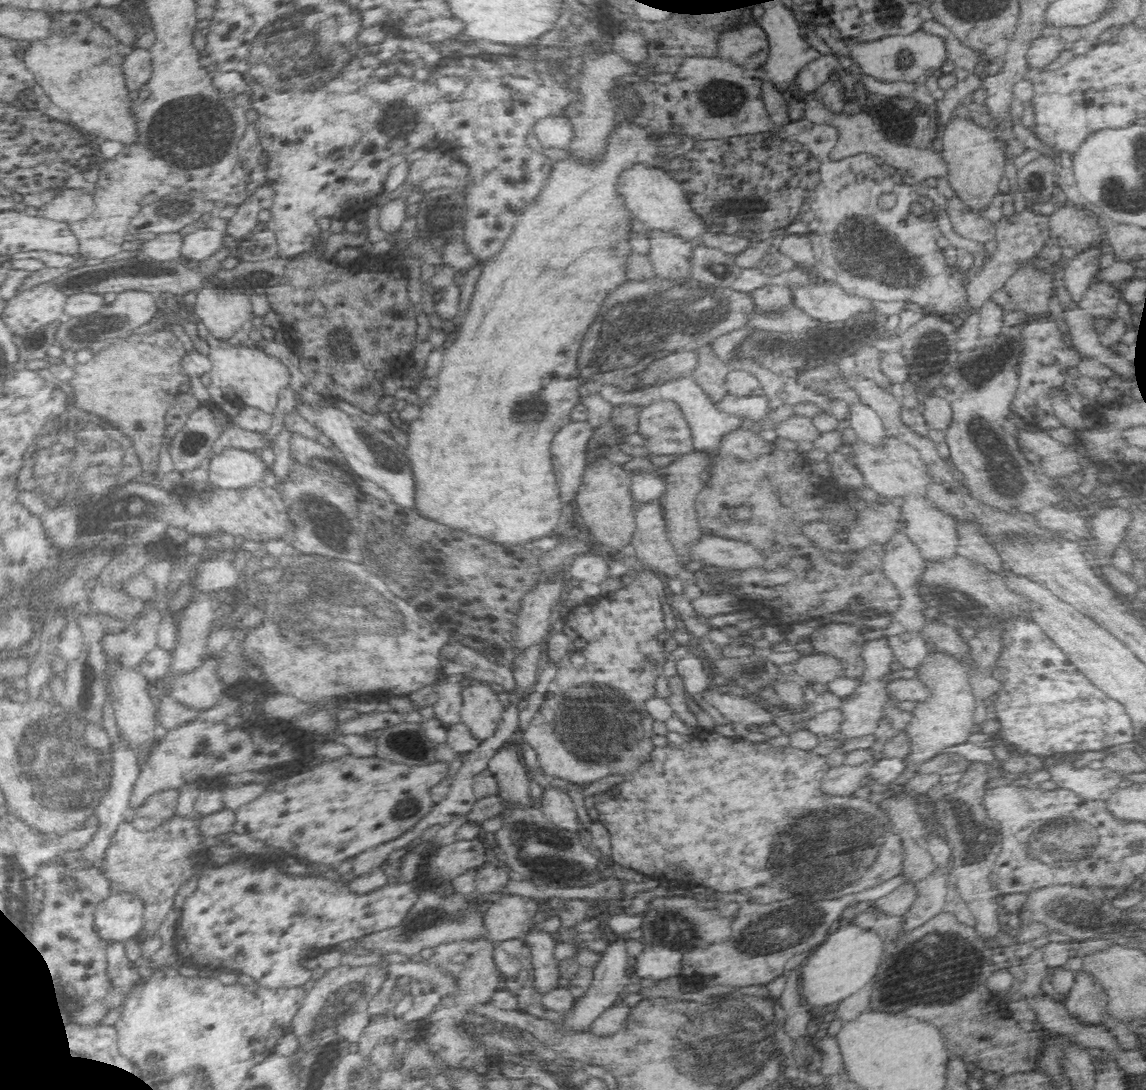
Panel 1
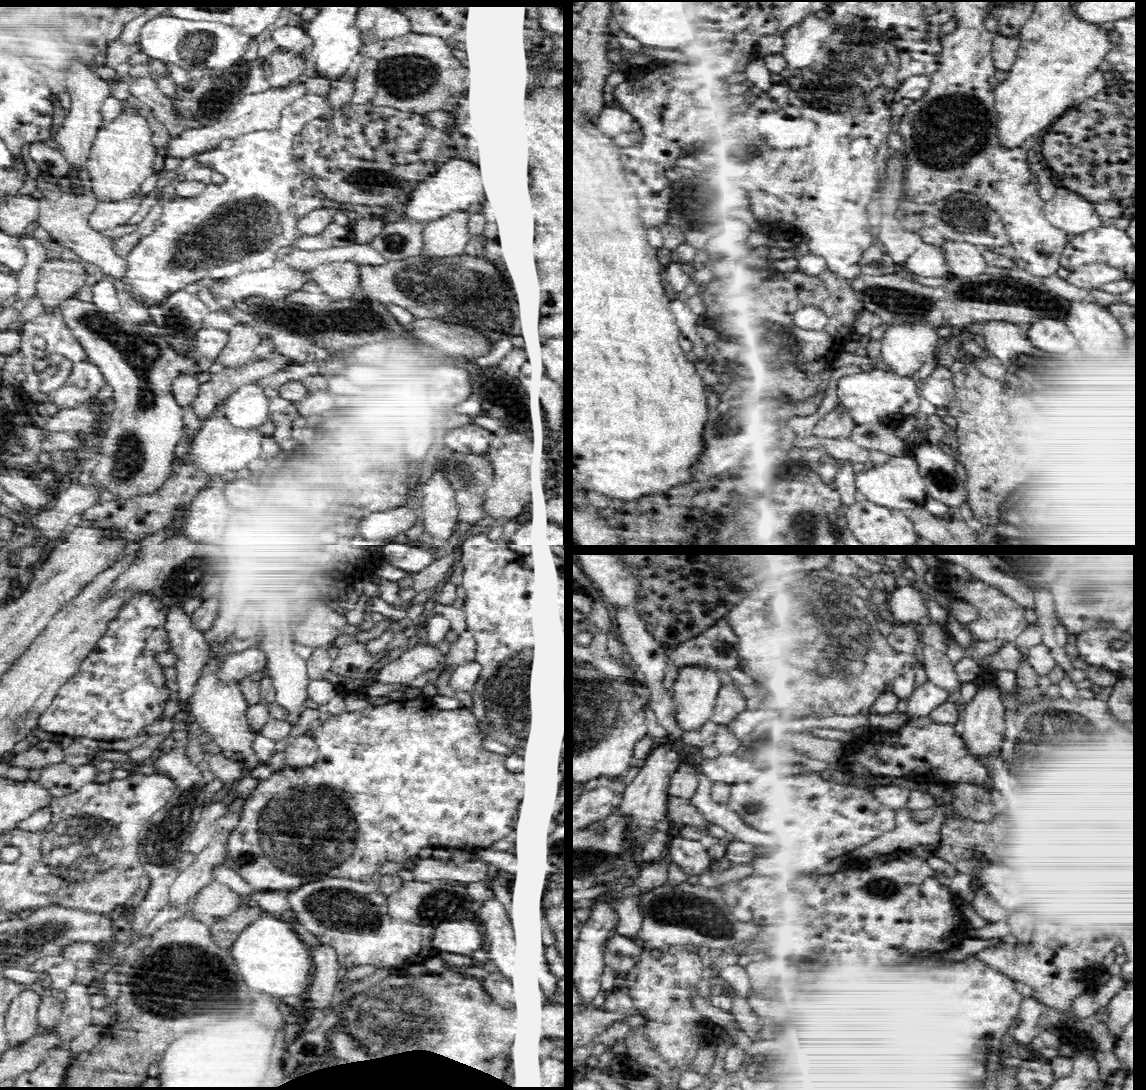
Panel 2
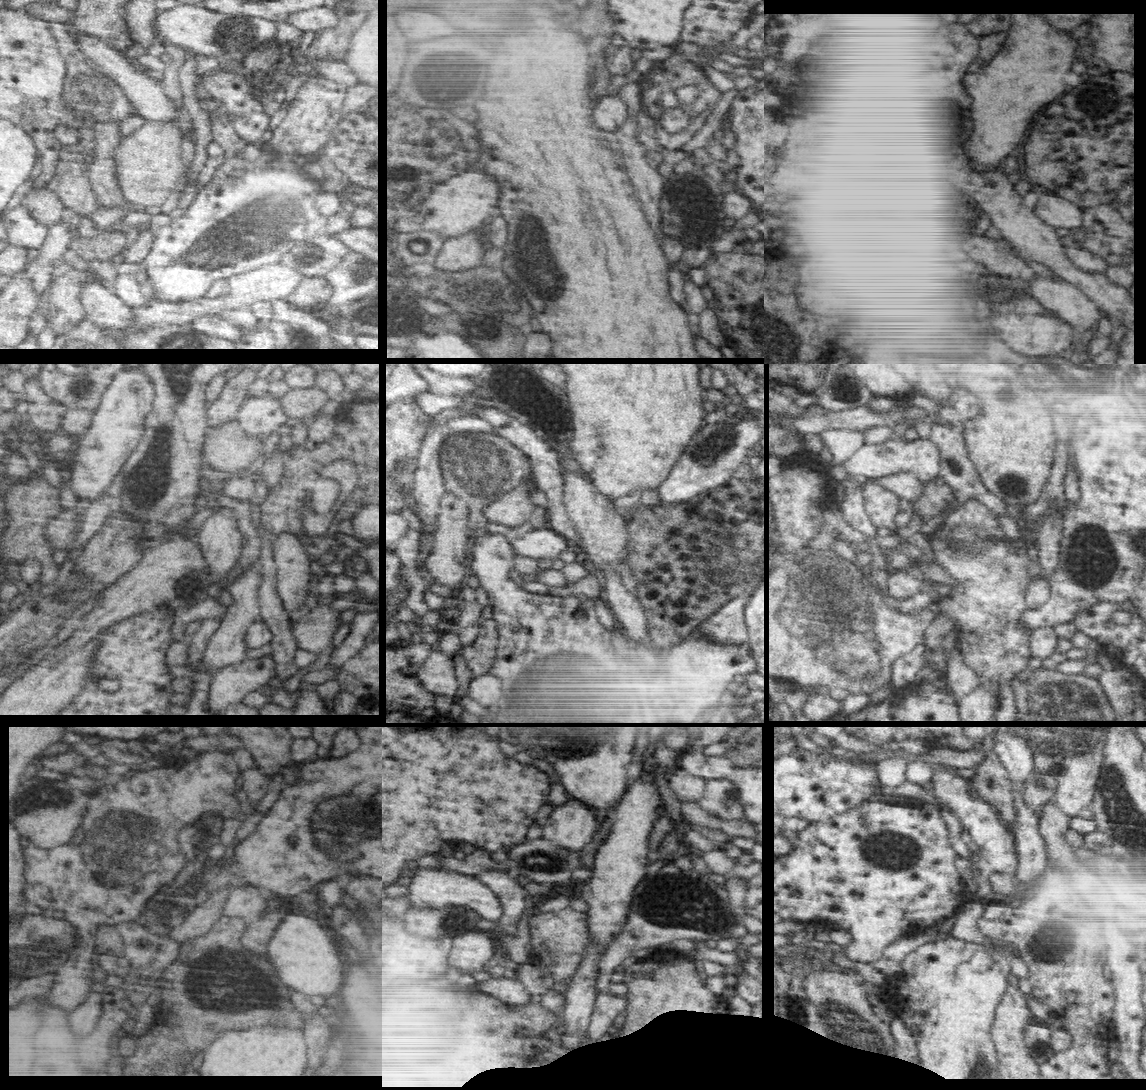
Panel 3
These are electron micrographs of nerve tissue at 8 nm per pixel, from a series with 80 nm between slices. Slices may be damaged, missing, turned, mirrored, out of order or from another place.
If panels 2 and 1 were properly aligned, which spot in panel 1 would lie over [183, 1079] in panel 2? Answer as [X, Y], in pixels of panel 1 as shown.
[931, 1065]

